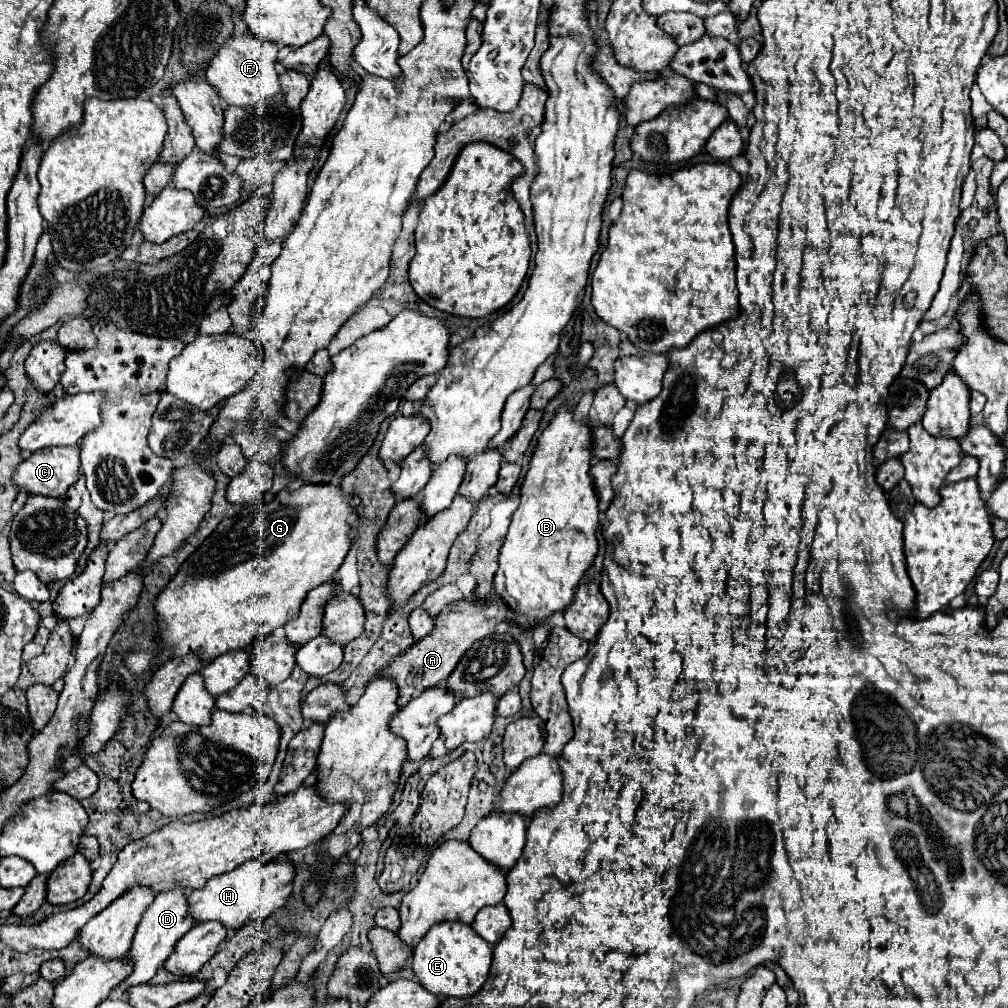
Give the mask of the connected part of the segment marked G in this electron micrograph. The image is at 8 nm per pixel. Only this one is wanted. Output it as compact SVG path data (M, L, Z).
M303 484L295 492L281 490L269 504L261 504L259 508L255 508L251 512L251 516L249 516L249 510L243 510L237 516L223 520L223 524L219 524L219 528L195 550L195 554L189 556L189 560L179 568L179 572L173 576L173 580L167 584L167 588L155 600L155 610L161 616L161 620L167 624L167 628L161 632L161 638L163 638L165 646L171 646L171 644L175 646L173 656L185 656L187 652L201 652L203 660L213 660L213 658L217 658L217 656L221 656L225 652L243 650L243 648L251 646L251 642L269 636L275 628L285 626L289 620L299 616L299 608L301 608L301 604L305 600L305 594L311 588L317 588L319 584L325 584L325 582L333 580L333 574L339 570L339 566L343 564L347 552L351 550L351 528L353 526L347 522L347 518L357 516L357 508L351 506L353 498L355 498L353 494L347 494L341 486L335 486L335 484Z

